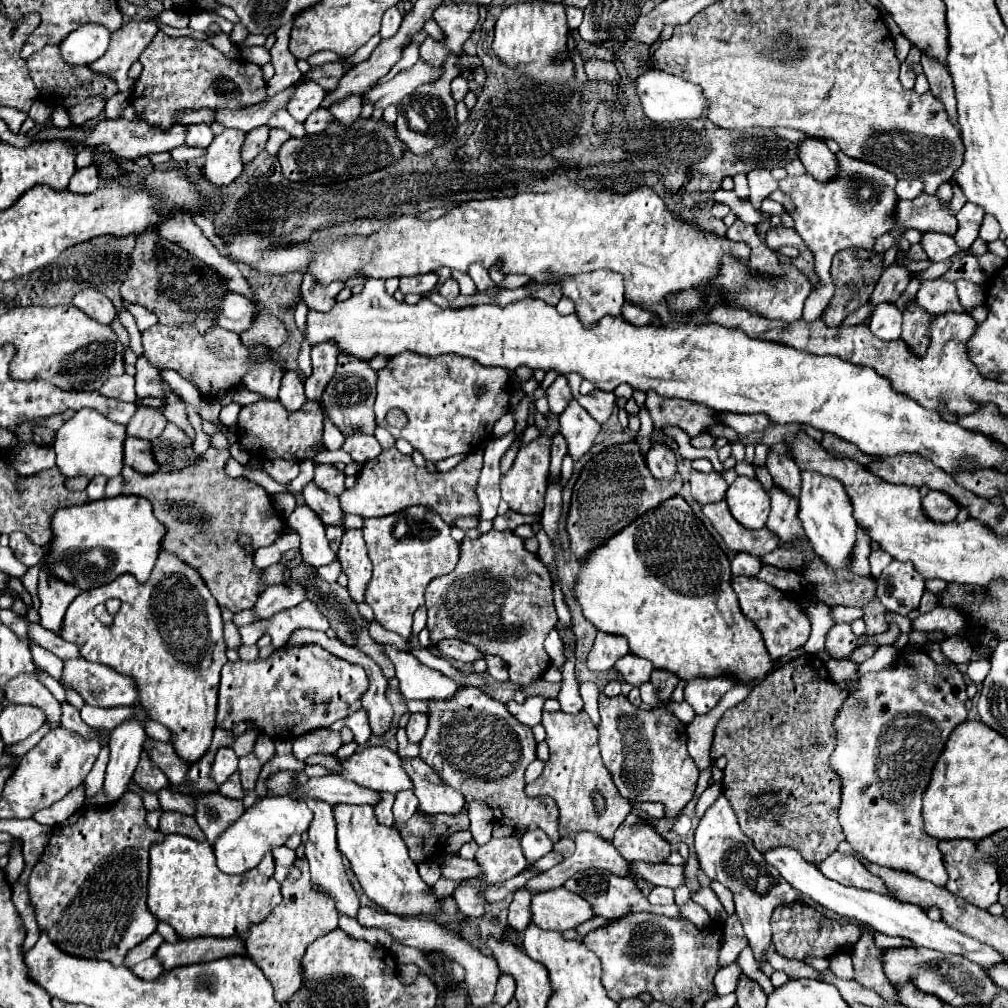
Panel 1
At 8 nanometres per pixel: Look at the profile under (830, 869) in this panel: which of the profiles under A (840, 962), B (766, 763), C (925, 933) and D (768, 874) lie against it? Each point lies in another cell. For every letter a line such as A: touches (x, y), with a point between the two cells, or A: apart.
A: apart
B: touches (828, 856)
C: touches (851, 886)
D: apart

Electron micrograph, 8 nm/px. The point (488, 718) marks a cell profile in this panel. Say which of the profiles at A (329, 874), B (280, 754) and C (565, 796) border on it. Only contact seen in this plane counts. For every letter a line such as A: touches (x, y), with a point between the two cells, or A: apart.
A: apart
B: apart
C: touches (545, 795)

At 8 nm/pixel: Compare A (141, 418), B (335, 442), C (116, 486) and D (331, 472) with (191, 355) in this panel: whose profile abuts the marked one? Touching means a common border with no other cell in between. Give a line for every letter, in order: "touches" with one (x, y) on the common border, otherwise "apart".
A: apart
B: apart
C: apart
D: apart

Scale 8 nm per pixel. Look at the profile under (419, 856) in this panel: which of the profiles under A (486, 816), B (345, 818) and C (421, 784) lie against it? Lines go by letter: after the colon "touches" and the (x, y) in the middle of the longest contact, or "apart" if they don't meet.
A: touches (468, 818)
B: touches (406, 845)
C: touches (448, 813)

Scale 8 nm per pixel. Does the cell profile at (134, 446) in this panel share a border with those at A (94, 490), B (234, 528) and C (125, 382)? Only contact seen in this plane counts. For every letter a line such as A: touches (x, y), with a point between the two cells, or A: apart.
A: apart
B: touches (138, 472)
C: apart

